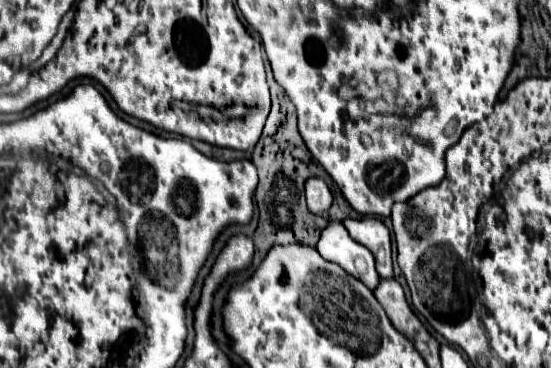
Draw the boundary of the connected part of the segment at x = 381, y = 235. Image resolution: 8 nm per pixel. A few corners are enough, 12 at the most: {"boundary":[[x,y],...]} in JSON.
{"boundary":[[379,218],[343,220],[367,246],[381,278],[393,278],[391,232]]}

